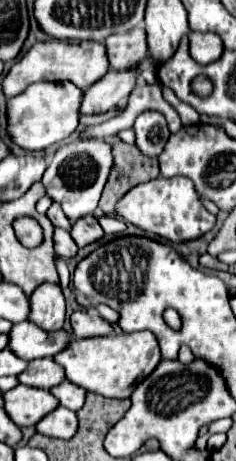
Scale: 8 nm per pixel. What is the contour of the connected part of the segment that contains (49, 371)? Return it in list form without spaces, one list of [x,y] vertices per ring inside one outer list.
[[[34,359],[28,363],[26,373],[18,375],[18,381],[28,387],[50,389],[64,381],[64,369],[56,365],[52,359]]]

